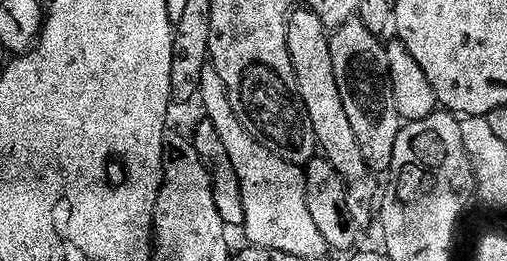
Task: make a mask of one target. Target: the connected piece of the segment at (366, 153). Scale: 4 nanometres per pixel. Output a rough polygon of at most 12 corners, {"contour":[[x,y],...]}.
{"contour":[[360,20],[329,40],[339,96],[374,175],[403,128],[389,52]]}

